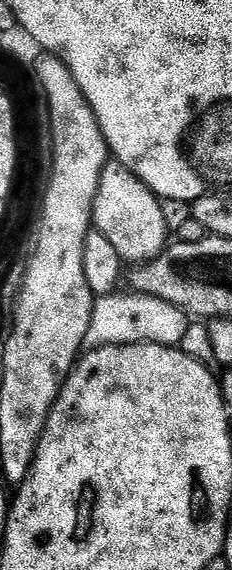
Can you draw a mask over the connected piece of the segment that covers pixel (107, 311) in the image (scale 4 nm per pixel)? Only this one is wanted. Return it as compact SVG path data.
M137 292L122 293L106 294L95 301L84 343L87 351L99 350L105 346L127 346L141 342L151 342L161 346L183 345L186 329L192 322L182 307L174 306L171 302L165 302L156 296Z

